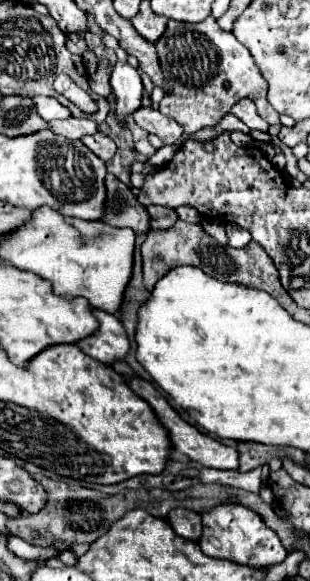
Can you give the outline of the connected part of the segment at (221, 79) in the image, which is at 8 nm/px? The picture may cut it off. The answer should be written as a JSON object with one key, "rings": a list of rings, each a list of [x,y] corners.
{"rings":[[[212,16],[198,24],[170,20],[164,36],[156,42],[156,50],[162,72],[166,78],[170,76],[174,88],[172,94],[162,98],[160,112],[182,124],[186,134],[216,126],[242,98],[250,98],[268,124],[280,124],[280,114],[266,102],[268,84],[260,68],[256,68],[252,54],[232,36],[232,32],[220,30]]]}

